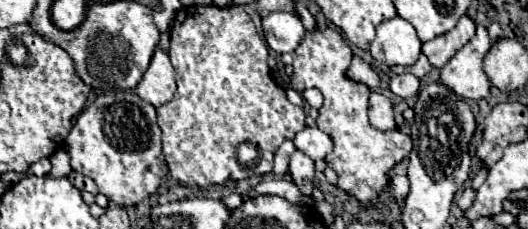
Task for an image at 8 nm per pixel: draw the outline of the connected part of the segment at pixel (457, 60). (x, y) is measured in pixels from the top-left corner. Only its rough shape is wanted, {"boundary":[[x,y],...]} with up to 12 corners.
{"boundary":[[486,27],[448,61],[440,83],[462,99],[490,95]]}

